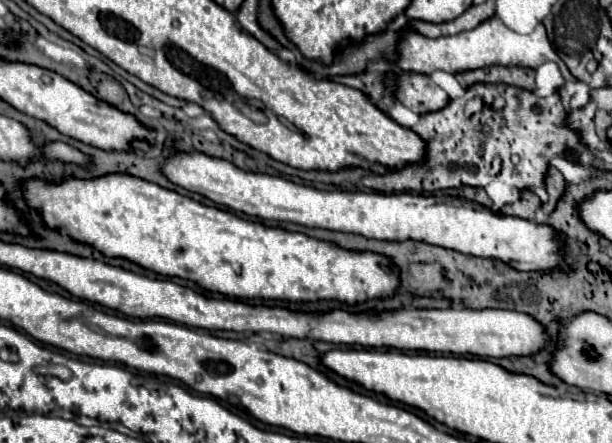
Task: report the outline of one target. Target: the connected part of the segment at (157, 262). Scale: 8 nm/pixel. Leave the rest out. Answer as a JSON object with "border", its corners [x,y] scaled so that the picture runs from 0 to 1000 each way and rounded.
{"border":[[[172,395],[149,409],[106,404],[96,418],[57,404],[41,413],[41,449],[47,467],[67,476],[77,512],[100,517],[106,530],[152,553],[175,580],[204,580],[253,616],[312,630],[325,648],[338,657],[358,657],[371,670],[446,679],[551,675],[577,688],[583,679],[636,666],[652,643],[645,603],[623,576],[547,562],[547,553],[518,544],[495,526],[472,526],[453,512],[400,499],[374,476],[338,467],[302,440],[214,395]]]}

